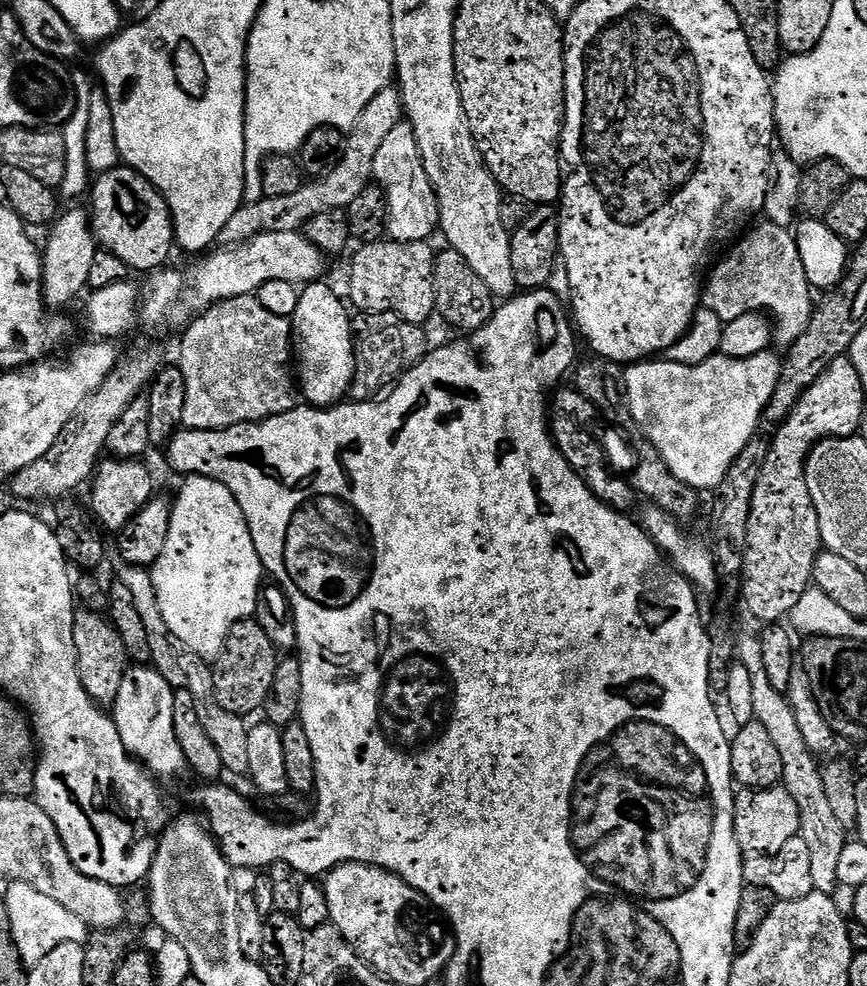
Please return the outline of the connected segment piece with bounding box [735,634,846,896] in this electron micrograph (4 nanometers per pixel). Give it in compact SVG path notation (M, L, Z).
M753 634L753 636L744 637L741 635L736 641L735 659L742 666L746 666L752 675L755 723L766 726L770 738L774 738L774 746L778 746L778 754L782 754L782 770L784 771L782 787L788 791L790 798L794 798L794 802L798 802L799 835L810 850L810 871L814 877L814 889L827 896L832 896L840 888L838 861L846 843L846 837L844 837L846 829L842 826L842 822L838 822L838 818L834 818L826 799L826 790L822 790L821 765L818 763L817 757L806 746L806 738L802 738L802 730L798 730L798 718L788 702L787 695L774 690L770 677L766 675L766 666L762 663L762 646L759 635Z

